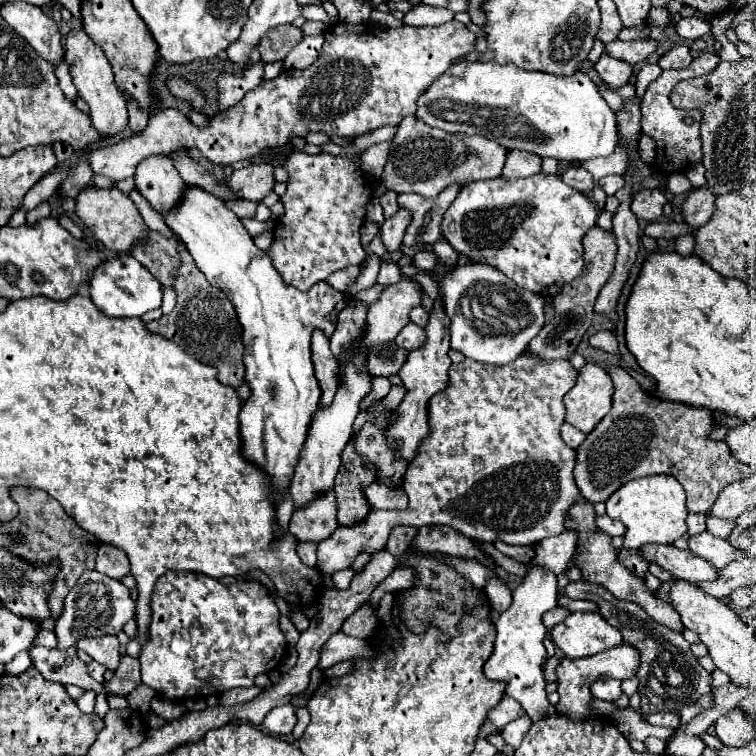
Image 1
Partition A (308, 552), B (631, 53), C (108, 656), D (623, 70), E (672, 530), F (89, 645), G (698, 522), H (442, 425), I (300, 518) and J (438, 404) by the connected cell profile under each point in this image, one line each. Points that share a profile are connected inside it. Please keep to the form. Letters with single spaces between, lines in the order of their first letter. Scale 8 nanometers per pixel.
A
B
C F
D
E
G
H J
I

